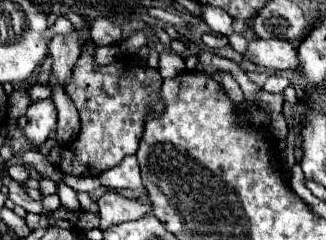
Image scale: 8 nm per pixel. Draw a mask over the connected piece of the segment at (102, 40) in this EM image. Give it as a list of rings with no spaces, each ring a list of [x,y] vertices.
[[[96,18],[90,22],[90,36],[96,46],[108,46],[122,40],[120,28],[106,18]]]

